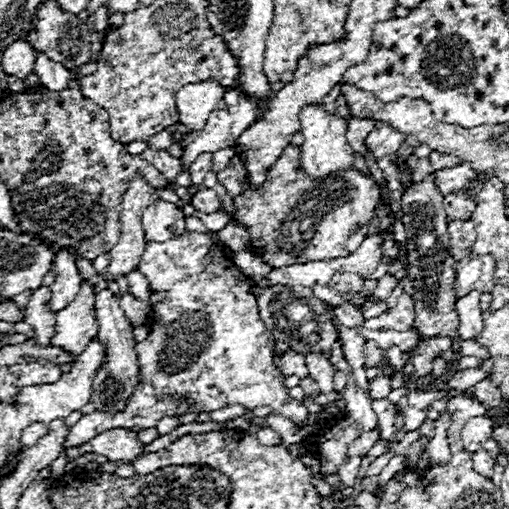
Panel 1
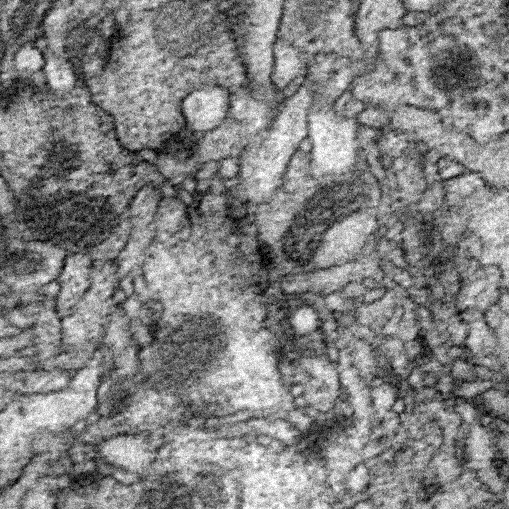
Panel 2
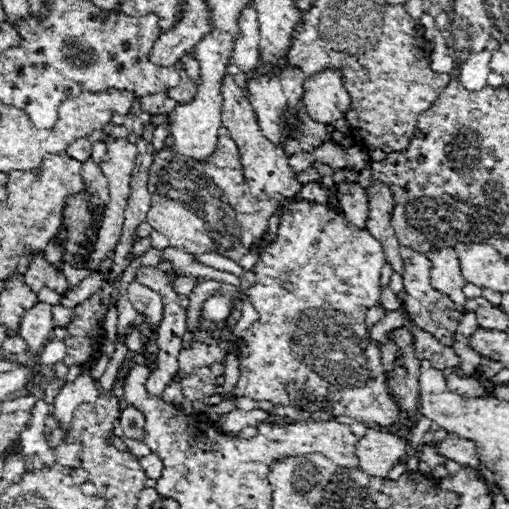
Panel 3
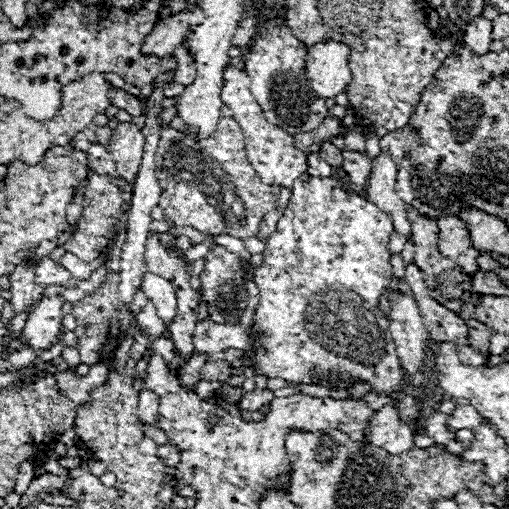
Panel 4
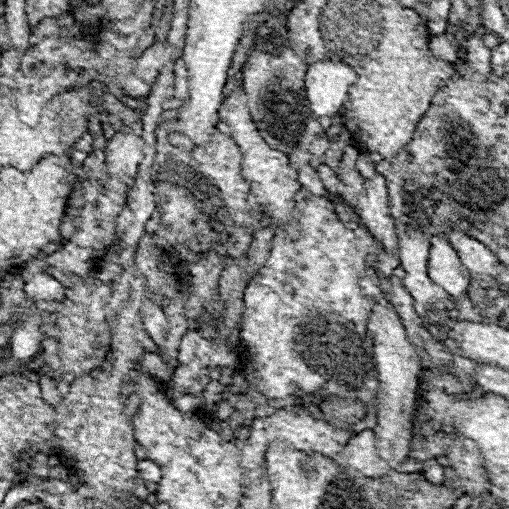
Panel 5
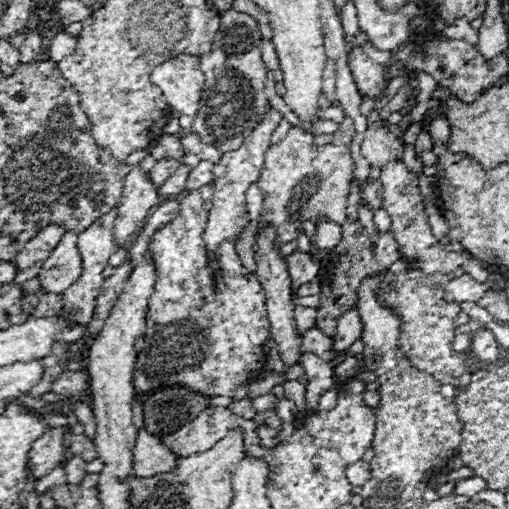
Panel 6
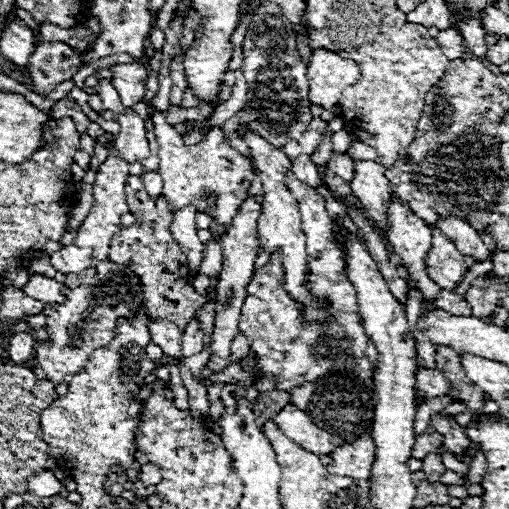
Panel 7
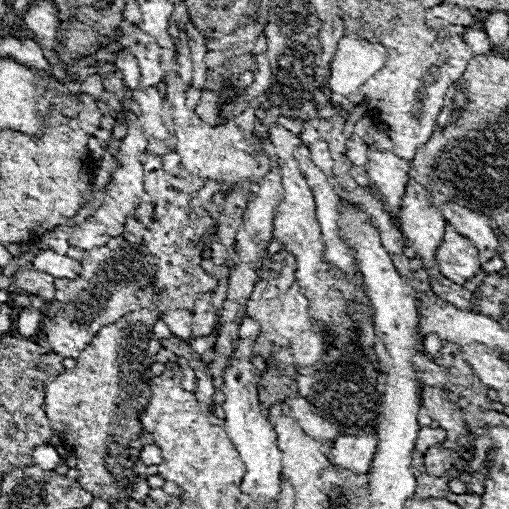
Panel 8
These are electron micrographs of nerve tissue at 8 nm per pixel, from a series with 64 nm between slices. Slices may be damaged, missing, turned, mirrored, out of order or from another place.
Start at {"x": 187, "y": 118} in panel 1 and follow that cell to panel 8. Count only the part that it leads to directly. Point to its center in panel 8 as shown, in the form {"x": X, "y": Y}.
{"x": 357, "y": 59}

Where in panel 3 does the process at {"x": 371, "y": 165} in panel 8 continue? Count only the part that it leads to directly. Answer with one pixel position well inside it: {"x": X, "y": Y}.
{"x": 381, "y": 198}

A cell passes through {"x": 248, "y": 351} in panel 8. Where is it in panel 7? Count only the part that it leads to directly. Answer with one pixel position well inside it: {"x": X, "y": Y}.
{"x": 235, "y": 372}

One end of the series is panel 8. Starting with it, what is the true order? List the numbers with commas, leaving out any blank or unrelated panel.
8, 7, 6, 5, 4, 3, 2, 1

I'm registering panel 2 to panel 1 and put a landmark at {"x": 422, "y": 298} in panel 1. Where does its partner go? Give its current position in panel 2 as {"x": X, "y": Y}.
{"x": 428, "y": 307}

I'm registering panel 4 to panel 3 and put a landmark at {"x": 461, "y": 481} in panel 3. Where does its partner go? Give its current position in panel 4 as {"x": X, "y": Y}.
{"x": 481, "y": 452}

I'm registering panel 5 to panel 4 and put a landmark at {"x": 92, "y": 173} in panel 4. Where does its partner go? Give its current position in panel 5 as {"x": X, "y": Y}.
{"x": 86, "y": 184}

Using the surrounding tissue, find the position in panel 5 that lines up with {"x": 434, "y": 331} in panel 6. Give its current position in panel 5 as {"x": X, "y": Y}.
{"x": 74, "y": 331}

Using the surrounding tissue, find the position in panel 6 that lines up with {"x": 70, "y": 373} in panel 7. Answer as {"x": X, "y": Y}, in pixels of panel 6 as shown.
{"x": 438, "y": 373}

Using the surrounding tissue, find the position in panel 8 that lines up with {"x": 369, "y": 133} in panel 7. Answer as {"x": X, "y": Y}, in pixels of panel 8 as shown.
{"x": 389, "y": 125}

